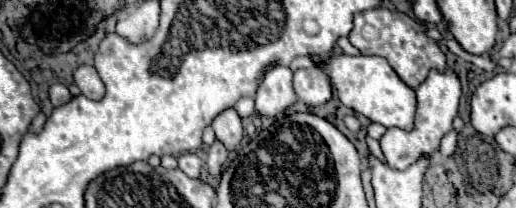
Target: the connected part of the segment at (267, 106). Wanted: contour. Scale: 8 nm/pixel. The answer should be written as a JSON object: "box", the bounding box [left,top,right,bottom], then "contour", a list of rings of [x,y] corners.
{"box":[255,64,297,118],"contour":[[[279,64],[271,66],[257,88],[255,96],[257,114],[271,118],[285,112],[297,100],[291,80],[293,80],[291,68]]]}

